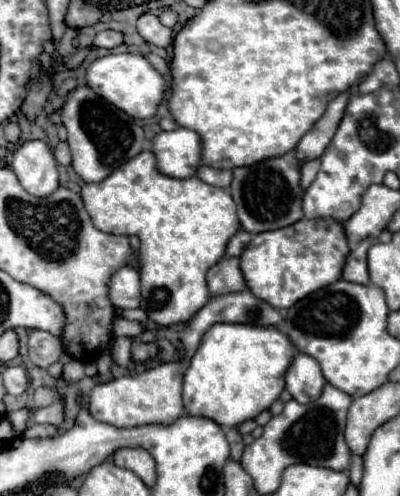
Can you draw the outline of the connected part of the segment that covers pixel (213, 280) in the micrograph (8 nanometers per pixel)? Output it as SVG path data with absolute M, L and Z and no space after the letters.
M226 257L220 259L210 271L208 271L208 289L212 297L218 297L222 293L234 293L242 291L246 287L242 271L240 271L240 259L238 257Z

